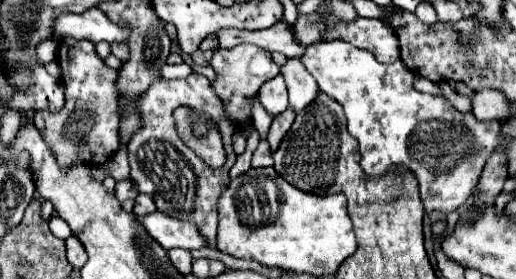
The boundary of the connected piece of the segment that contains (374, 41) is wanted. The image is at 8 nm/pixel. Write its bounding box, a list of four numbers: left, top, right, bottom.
[324,19,400,65]

